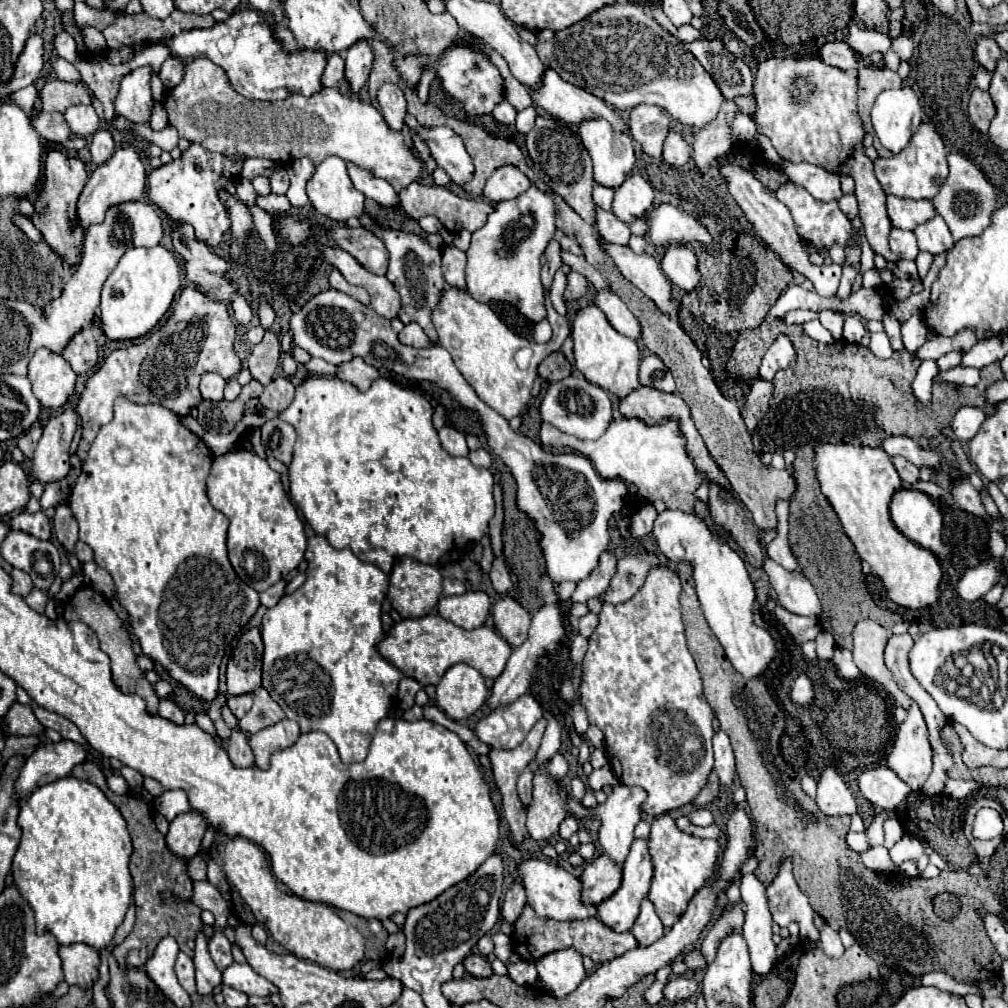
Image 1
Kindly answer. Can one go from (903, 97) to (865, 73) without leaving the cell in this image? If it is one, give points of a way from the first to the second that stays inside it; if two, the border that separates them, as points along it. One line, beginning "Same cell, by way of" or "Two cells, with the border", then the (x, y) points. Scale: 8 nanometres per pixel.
Two cells, with the border (874, 135), (875, 130), (871, 121), (871, 109), (876, 98), (883, 91), (898, 89), (903, 85)

